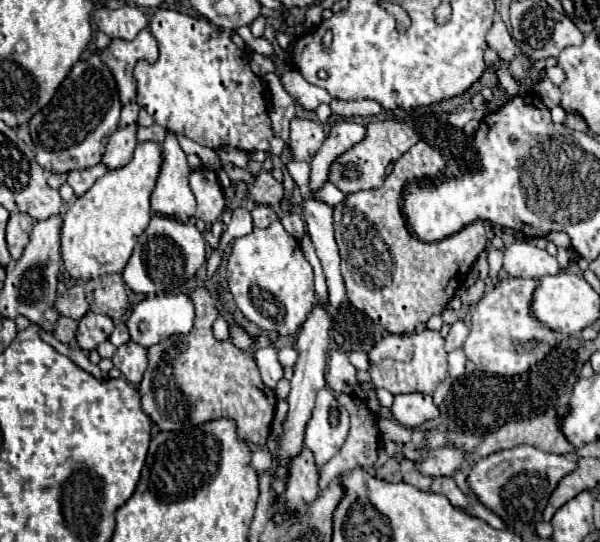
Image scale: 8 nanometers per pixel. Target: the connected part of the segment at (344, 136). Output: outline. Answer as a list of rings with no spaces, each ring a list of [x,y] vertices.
[[[341,120],[337,122],[327,140],[323,142],[321,150],[315,154],[313,162],[311,162],[311,188],[317,190],[321,184],[327,182],[327,170],[331,166],[331,162],[343,154],[345,150],[349,150],[351,146],[355,146],[357,142],[361,142],[365,138],[367,130],[363,124],[357,124],[357,122],[347,122],[347,120]]]

